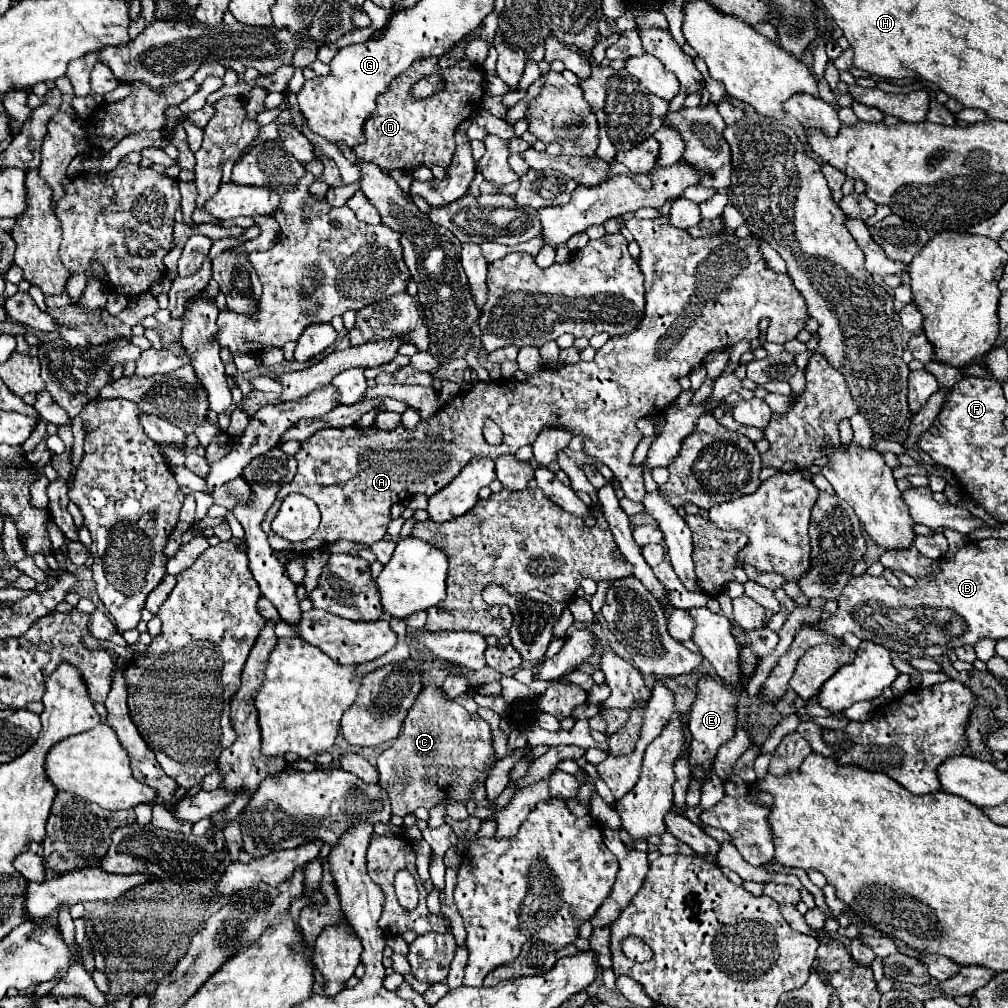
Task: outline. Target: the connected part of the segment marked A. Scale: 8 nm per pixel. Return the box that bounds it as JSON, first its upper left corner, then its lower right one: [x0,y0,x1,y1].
[261,216,809,554]

